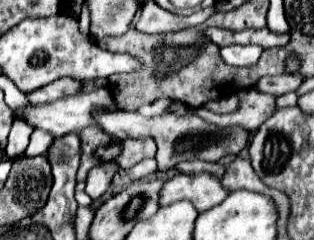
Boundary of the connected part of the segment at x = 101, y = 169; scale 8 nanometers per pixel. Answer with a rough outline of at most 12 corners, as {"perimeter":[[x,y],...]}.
{"perimeter":[[100,163],[88,171],[86,193],[98,199],[108,189],[116,163]]}

